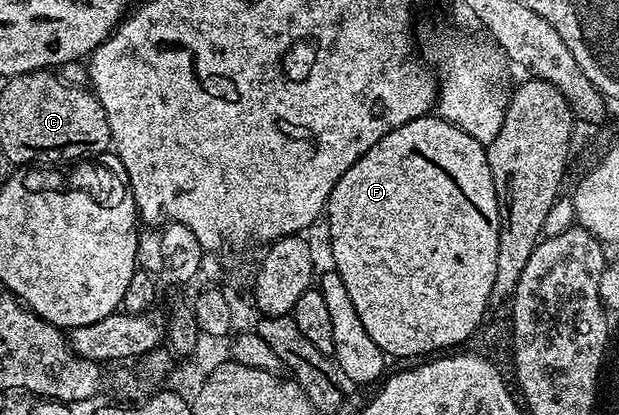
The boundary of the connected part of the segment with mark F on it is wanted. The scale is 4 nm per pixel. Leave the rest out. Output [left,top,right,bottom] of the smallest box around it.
[326,114,500,358]

